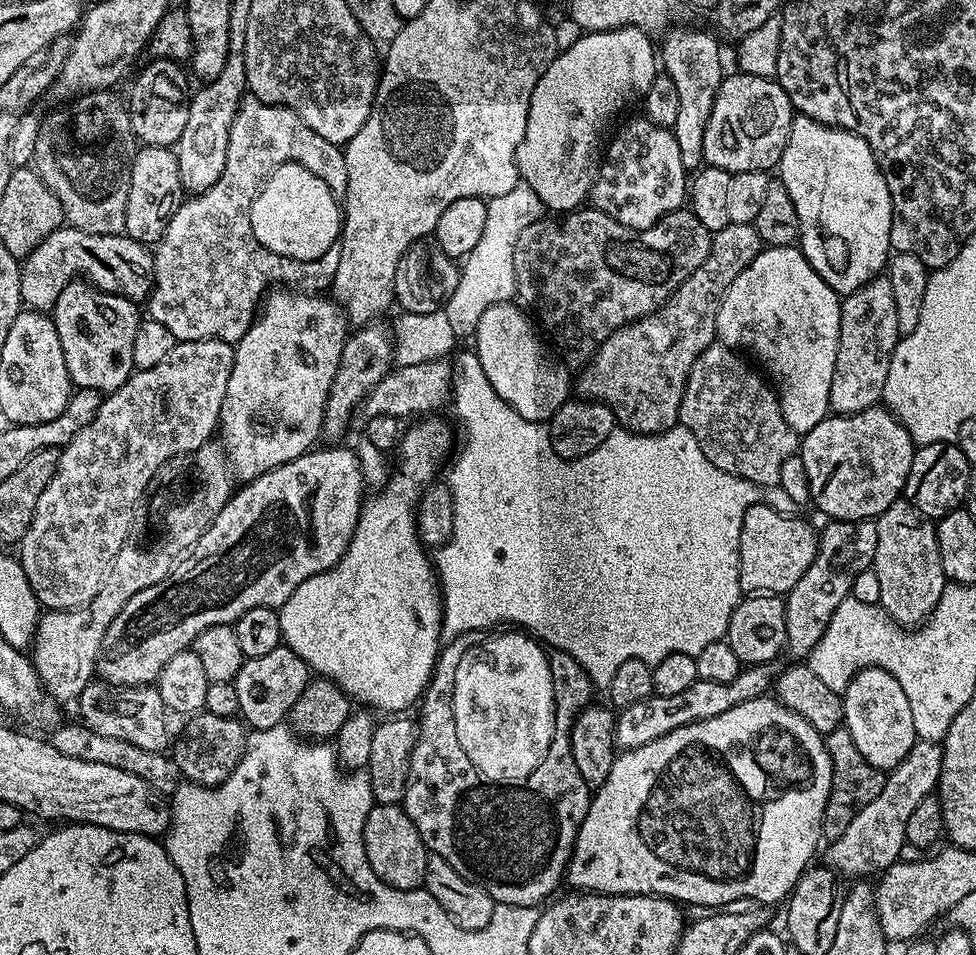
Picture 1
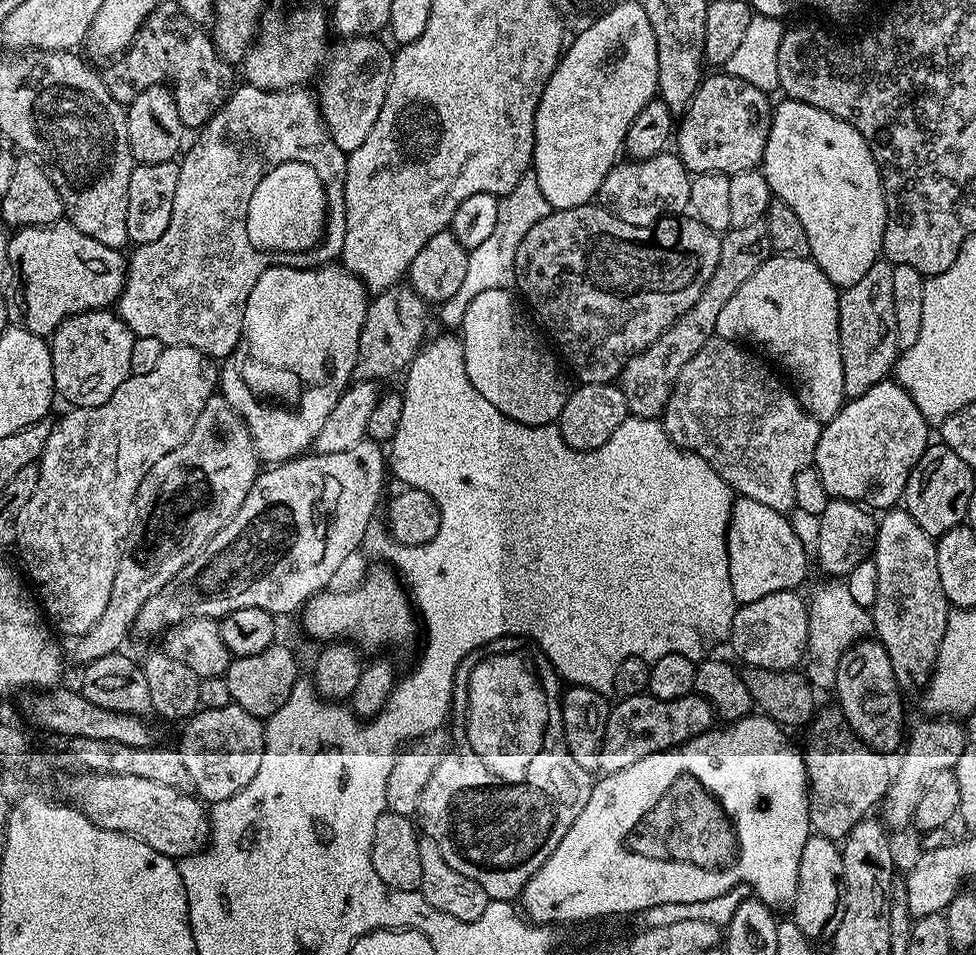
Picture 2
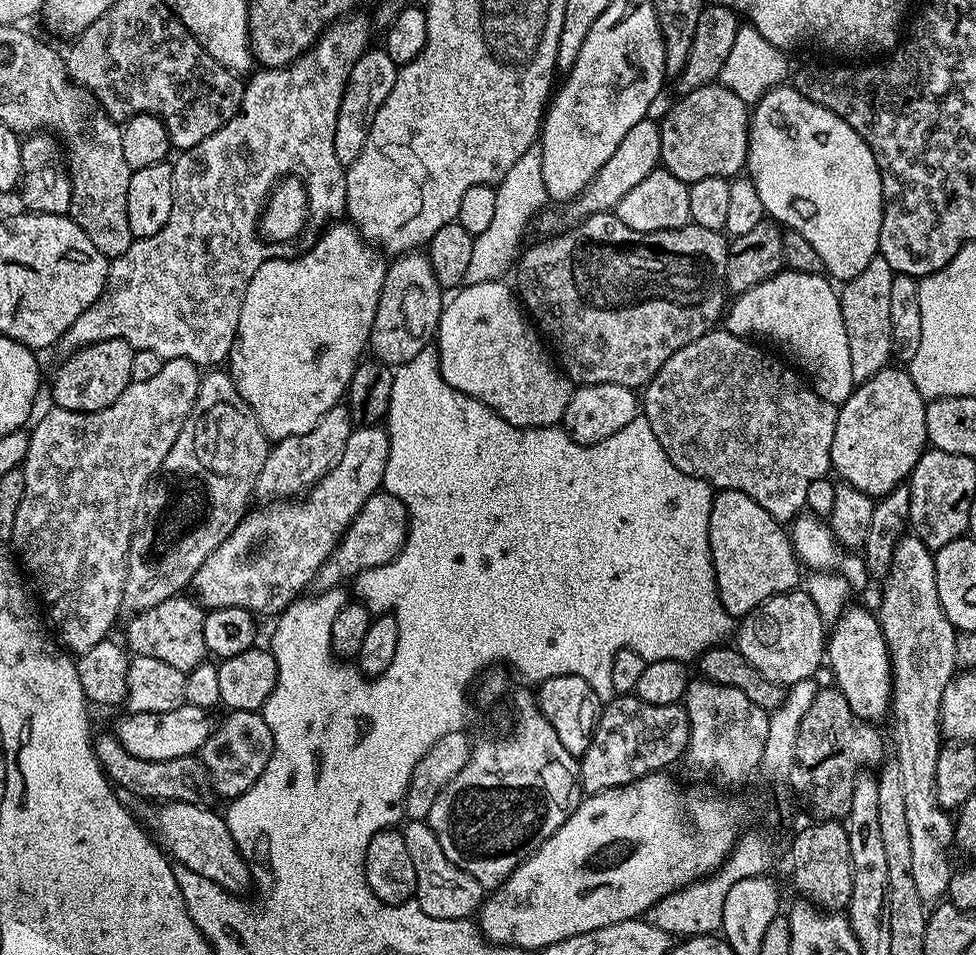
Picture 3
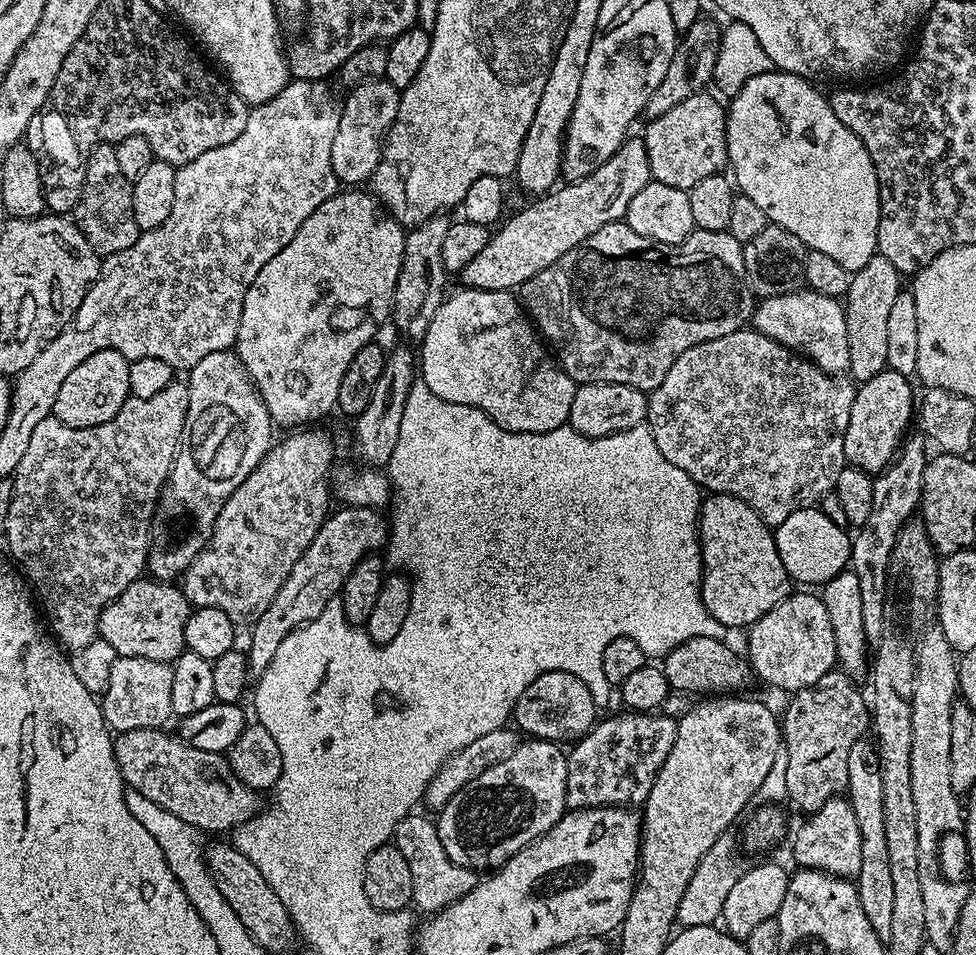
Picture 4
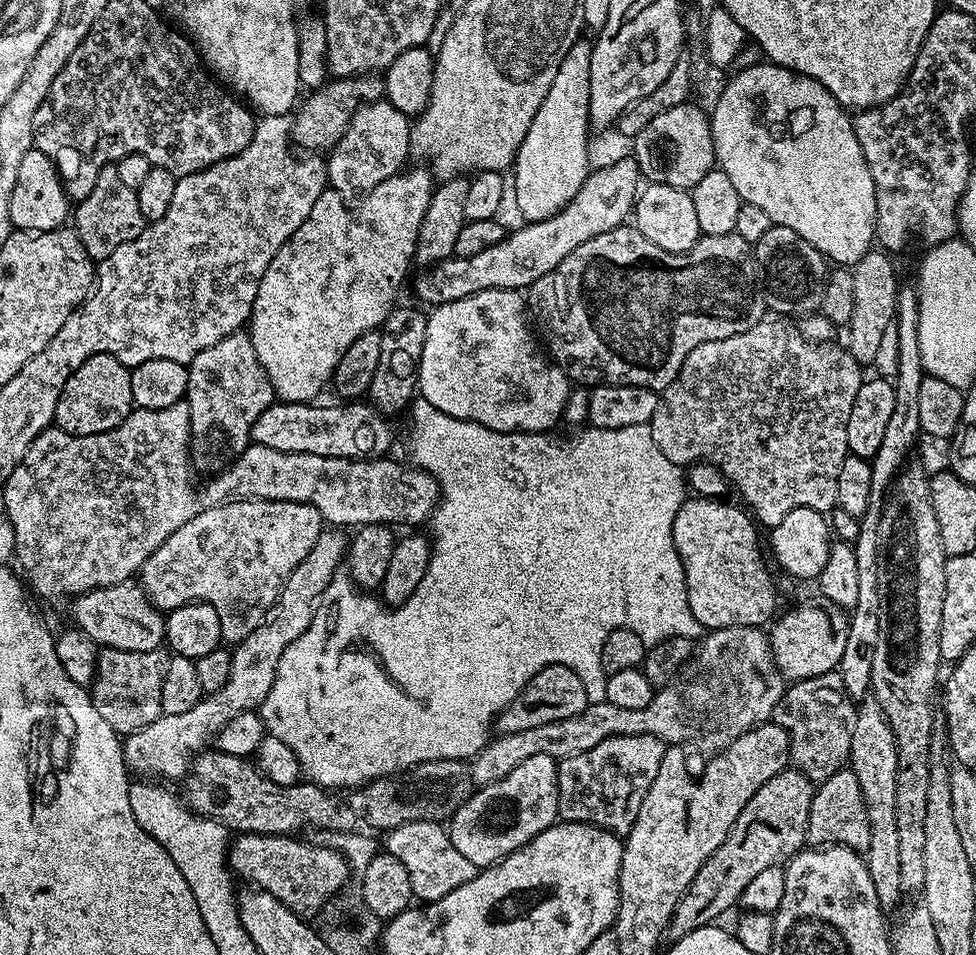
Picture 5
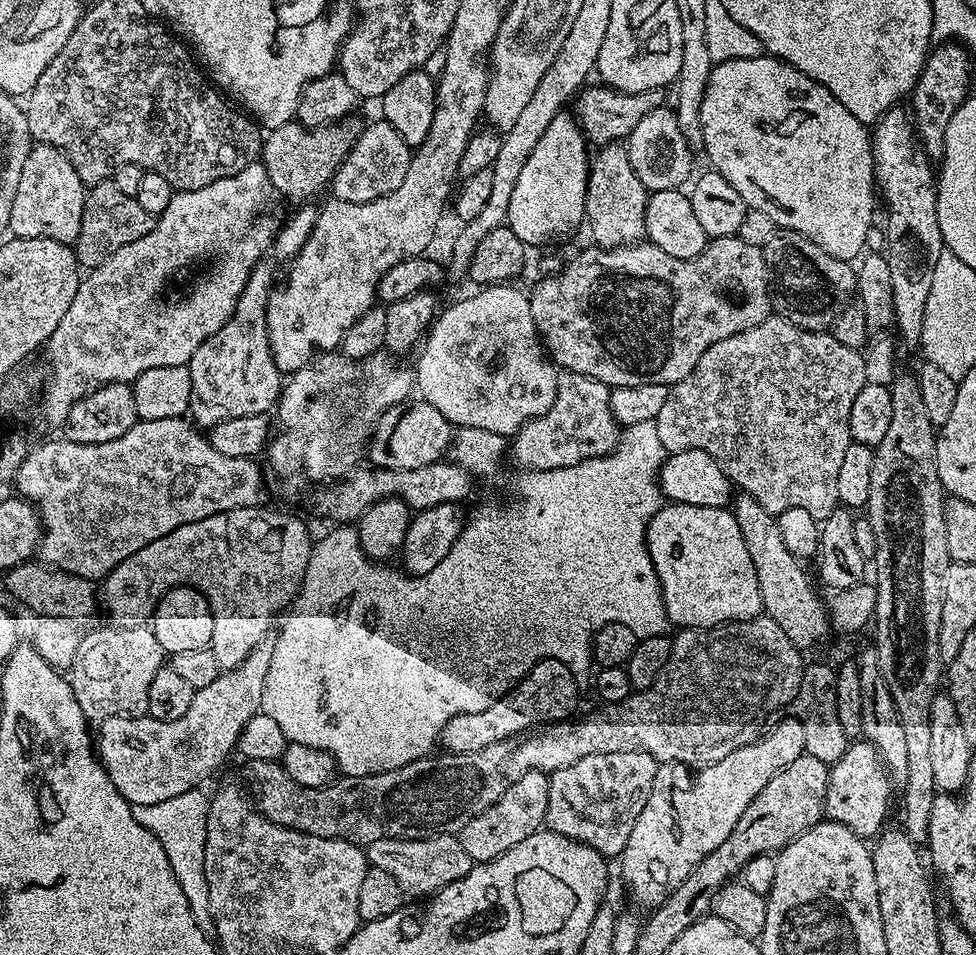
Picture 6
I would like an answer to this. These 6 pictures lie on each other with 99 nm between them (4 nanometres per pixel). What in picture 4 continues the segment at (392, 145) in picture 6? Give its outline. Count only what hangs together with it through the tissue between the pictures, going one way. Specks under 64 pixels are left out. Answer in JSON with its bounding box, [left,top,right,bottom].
[330,78,401,186]

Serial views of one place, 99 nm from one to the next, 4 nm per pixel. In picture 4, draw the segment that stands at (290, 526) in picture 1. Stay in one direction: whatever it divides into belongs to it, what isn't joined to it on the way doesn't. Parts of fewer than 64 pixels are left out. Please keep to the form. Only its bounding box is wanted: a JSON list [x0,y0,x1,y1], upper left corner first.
[355,348,418,466]

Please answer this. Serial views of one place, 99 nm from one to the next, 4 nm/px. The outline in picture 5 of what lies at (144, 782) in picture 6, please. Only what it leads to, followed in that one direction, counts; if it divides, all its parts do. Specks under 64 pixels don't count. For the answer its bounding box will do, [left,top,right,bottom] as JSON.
[123,531,349,782]

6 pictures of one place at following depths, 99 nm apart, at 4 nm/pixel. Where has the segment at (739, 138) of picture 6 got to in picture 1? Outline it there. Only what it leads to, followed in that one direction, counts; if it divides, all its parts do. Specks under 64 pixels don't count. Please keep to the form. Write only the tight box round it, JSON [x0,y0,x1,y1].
[778,115,892,293]

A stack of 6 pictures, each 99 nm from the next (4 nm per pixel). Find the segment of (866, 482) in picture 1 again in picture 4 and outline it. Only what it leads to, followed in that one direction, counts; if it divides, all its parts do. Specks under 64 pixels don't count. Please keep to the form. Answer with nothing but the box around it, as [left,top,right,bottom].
[844,370,914,474]

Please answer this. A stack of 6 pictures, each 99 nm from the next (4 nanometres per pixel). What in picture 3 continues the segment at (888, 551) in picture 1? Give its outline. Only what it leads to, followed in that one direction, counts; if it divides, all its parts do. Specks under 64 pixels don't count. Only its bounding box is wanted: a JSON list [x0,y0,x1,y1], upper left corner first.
[878,534,958,902]

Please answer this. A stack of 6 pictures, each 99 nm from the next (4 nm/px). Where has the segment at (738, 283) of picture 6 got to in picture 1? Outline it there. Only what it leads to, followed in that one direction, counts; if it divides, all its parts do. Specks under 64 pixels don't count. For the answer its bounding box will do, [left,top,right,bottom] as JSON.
[514,206,713,370]

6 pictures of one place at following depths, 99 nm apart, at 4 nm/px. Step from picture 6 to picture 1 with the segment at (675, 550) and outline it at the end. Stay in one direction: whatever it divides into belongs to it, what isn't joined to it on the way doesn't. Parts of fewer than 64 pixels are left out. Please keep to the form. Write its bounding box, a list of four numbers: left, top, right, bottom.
[740,503,817,594]

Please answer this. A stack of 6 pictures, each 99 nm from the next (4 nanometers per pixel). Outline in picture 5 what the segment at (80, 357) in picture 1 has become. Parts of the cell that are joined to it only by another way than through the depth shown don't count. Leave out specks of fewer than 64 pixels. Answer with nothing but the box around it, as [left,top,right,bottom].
[55,354,134,436]

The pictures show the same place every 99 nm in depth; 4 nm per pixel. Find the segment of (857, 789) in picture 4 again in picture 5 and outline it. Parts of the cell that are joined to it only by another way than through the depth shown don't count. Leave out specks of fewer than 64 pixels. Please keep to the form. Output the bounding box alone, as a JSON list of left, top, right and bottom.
[848,694,902,910]

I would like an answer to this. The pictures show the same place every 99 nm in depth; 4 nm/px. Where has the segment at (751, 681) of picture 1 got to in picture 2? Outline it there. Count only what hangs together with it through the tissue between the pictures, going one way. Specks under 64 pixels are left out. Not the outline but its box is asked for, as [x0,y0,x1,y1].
[599,694,713,774]

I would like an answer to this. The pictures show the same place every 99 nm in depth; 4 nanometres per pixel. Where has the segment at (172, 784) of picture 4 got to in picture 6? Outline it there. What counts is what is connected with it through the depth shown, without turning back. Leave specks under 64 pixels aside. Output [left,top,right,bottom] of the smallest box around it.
[254,742,509,846]

